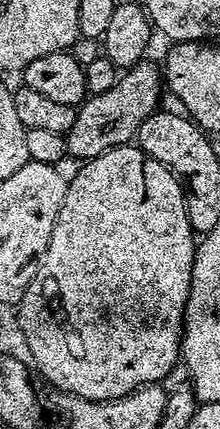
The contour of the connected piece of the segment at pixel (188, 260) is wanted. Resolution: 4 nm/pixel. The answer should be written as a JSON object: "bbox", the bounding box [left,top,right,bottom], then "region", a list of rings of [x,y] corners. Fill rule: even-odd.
{"bbox":[18,143,198,401],"region":[[[129,143],[118,145],[115,149],[105,149],[102,155],[85,160],[81,165],[84,166],[68,181],[68,190],[48,245],[44,249],[42,260],[35,266],[36,278],[27,282],[28,290],[25,293],[23,290],[18,301],[18,310],[34,365],[40,368],[41,375],[54,388],[61,389],[61,394],[81,397],[83,401],[113,401],[125,397],[127,393],[133,393],[142,385],[163,382],[177,368],[182,357],[180,324],[184,321],[184,313],[186,314],[188,292],[192,286],[192,264],[196,258],[198,241],[190,227],[183,184],[179,176],[164,162],[146,156],[135,144]]]}

